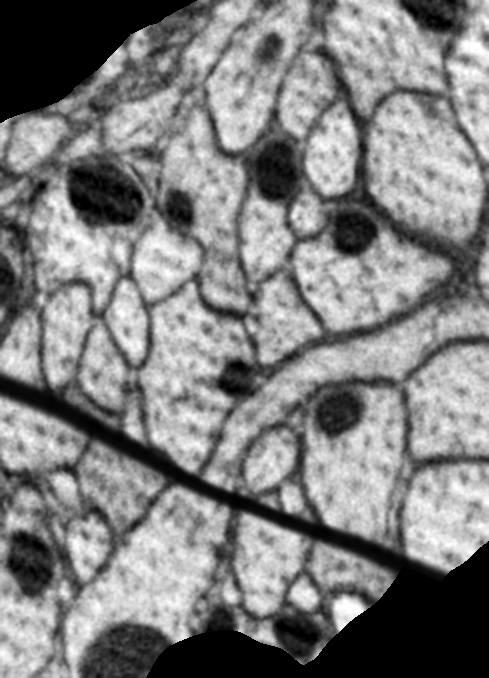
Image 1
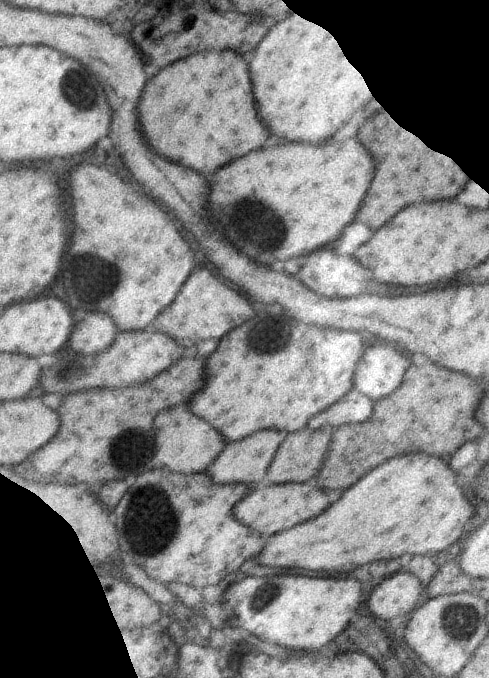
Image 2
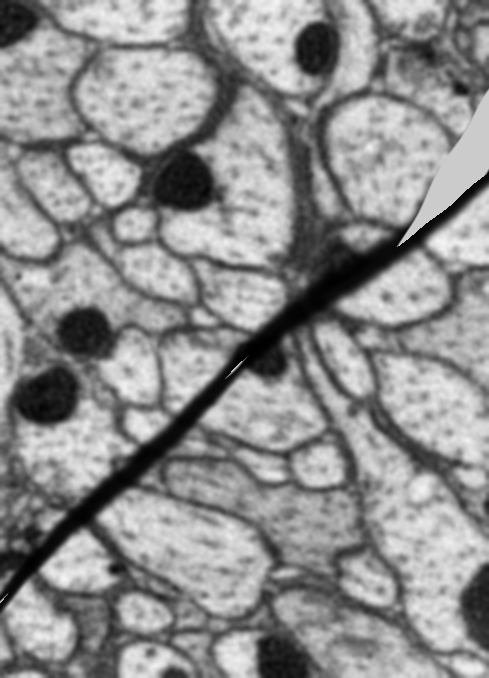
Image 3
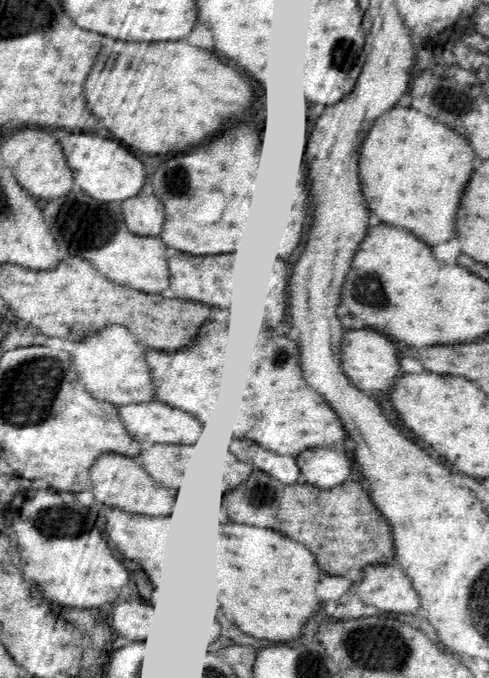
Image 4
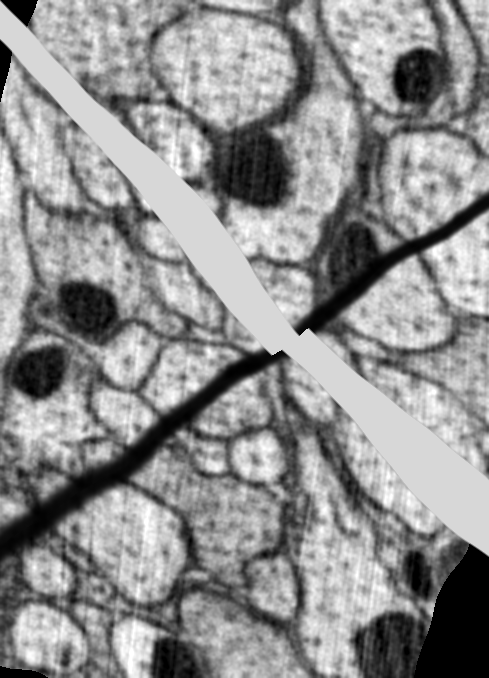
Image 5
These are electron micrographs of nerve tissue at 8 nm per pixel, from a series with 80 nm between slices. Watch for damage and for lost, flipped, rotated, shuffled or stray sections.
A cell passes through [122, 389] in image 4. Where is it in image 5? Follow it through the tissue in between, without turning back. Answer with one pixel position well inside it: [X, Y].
[125, 361]

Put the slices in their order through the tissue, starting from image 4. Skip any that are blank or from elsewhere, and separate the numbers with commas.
4, 1, 2, 3, 5

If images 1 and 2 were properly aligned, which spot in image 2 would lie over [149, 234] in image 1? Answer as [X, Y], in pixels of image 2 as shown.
[170, 466]

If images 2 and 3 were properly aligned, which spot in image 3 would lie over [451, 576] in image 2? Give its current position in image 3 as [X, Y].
[204, 646]

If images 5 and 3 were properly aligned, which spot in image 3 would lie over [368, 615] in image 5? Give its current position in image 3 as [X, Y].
[466, 574]

